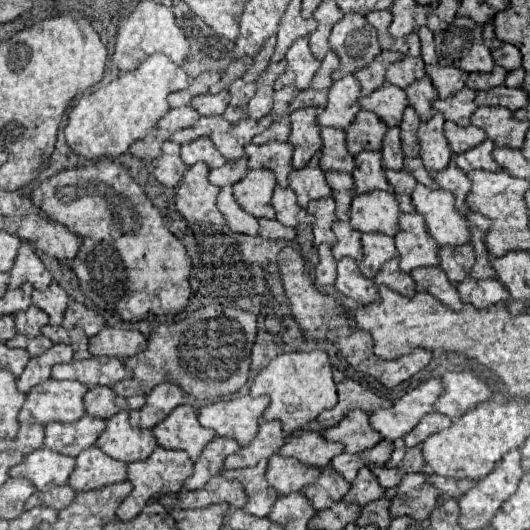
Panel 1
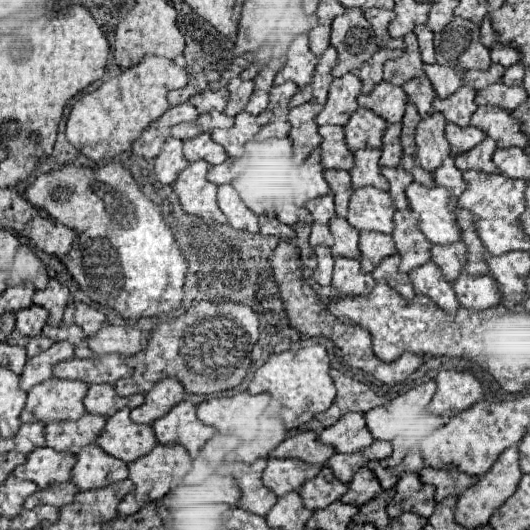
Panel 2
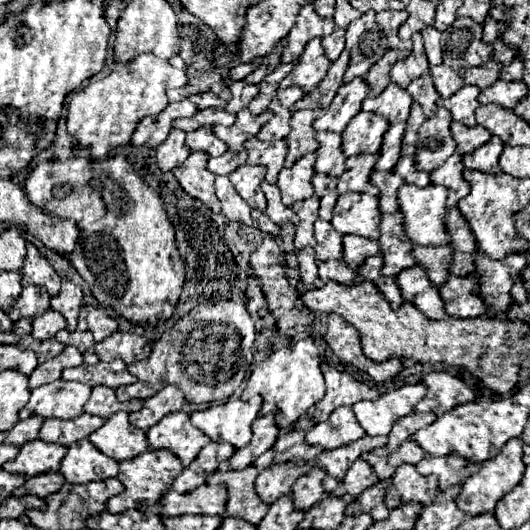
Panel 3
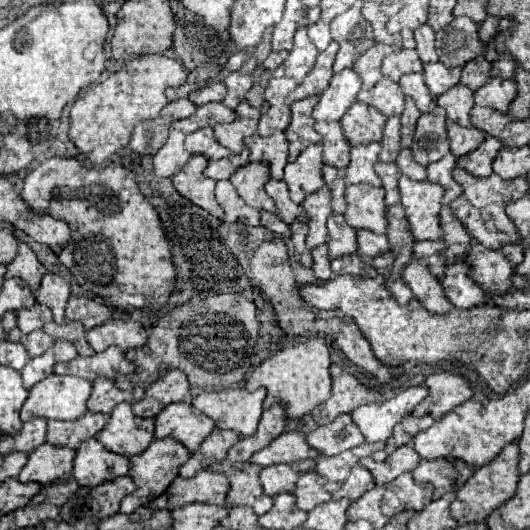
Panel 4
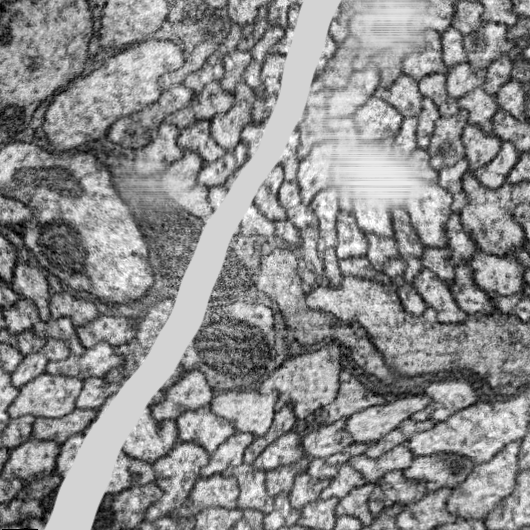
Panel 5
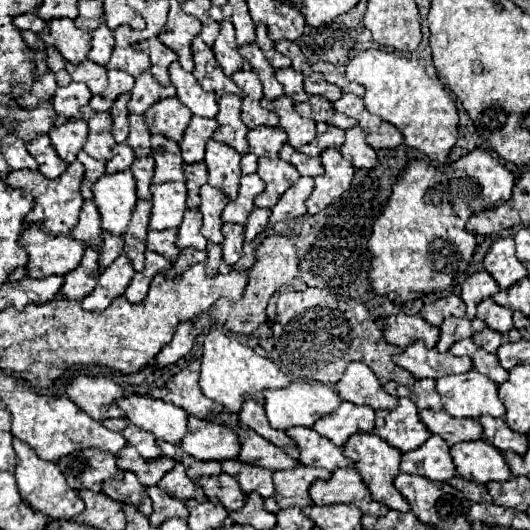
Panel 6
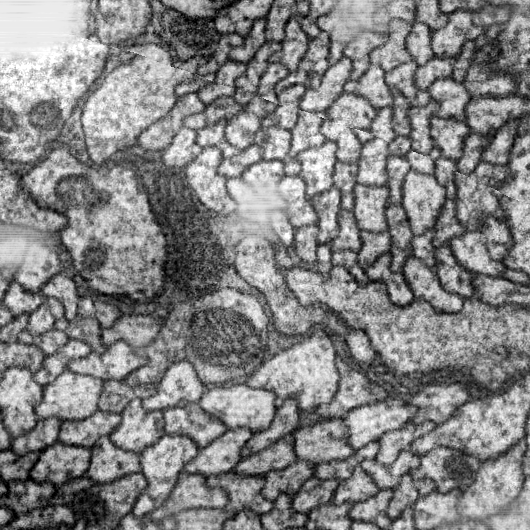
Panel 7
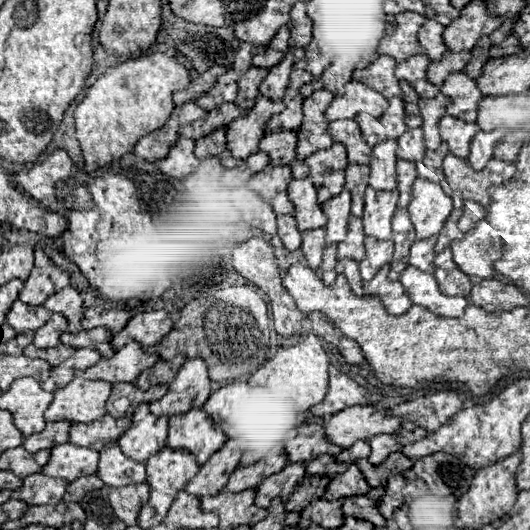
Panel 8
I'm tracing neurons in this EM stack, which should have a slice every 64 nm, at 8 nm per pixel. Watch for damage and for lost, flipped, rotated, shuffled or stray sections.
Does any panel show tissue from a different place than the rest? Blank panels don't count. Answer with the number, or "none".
none

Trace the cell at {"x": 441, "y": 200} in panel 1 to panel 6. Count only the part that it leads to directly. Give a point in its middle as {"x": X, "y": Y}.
{"x": 114, "y": 194}

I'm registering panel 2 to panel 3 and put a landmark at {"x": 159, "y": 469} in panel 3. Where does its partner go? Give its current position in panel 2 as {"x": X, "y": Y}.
{"x": 168, "y": 461}

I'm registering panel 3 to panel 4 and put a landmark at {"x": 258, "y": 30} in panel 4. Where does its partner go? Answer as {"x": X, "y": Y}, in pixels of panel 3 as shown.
{"x": 268, "y": 39}

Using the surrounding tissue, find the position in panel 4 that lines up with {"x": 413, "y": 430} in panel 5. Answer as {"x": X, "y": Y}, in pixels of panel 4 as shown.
{"x": 412, "y": 429}

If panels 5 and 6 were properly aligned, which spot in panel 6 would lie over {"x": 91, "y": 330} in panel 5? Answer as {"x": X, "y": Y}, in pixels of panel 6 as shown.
{"x": 427, "y": 331}

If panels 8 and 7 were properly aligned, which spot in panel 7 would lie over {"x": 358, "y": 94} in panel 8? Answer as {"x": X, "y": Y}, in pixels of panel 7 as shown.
{"x": 350, "y": 104}

